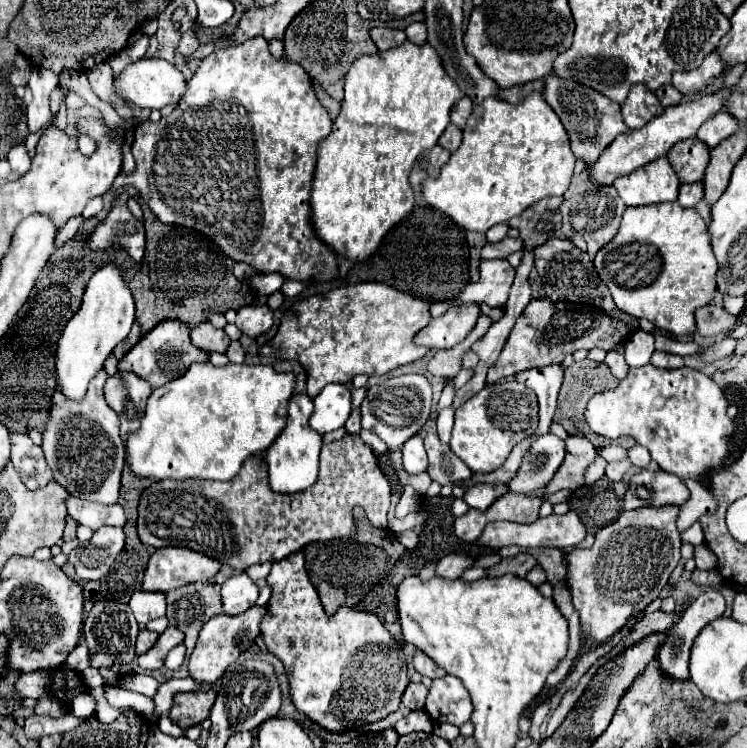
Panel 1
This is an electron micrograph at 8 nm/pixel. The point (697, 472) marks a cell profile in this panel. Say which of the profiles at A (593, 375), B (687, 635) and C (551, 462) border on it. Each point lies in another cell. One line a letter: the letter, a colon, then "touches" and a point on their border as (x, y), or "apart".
A: touches (588, 402)
B: apart
C: apart

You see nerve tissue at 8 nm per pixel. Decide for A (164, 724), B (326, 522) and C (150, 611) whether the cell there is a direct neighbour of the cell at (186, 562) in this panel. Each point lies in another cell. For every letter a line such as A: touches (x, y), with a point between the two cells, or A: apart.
A: apart
B: touches (192, 549)
C: touches (153, 591)

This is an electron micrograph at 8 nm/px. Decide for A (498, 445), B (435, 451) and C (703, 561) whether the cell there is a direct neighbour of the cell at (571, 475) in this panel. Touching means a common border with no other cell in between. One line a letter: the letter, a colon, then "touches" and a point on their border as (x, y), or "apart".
A: apart
B: apart
C: apart

